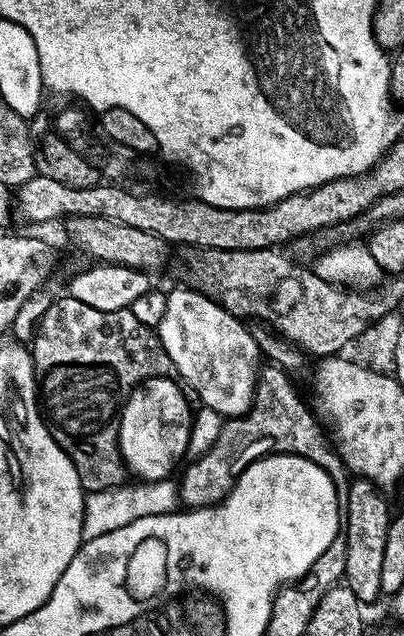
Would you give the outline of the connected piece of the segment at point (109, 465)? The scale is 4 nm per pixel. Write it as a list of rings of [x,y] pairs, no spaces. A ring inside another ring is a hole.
[[[58,297],[53,300],[51,307],[48,308],[42,319],[37,323],[37,330],[34,333],[32,340],[32,358],[35,364],[40,365],[41,367],[40,403],[44,408],[45,422],[49,426],[52,437],[56,441],[56,445],[60,445],[60,449],[64,449],[64,453],[72,461],[72,465],[80,477],[80,485],[82,486],[83,492],[99,491],[100,489],[112,489],[114,487],[123,486],[123,484],[127,482],[128,472],[126,463],[123,461],[122,454],[118,448],[118,420],[120,418],[122,404],[126,402],[131,391],[146,379],[164,379],[177,376],[178,374],[172,357],[168,357],[164,345],[158,339],[157,330],[152,327],[146,327],[140,321],[136,321],[136,317],[129,309],[124,311],[101,311],[100,309],[92,309],[92,305],[84,305],[84,301],[76,301],[69,297],[63,297],[63,299]]]

